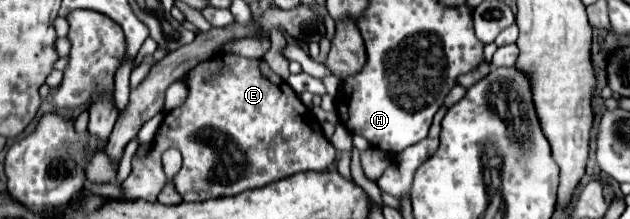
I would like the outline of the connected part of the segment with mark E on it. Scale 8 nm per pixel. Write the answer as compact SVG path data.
M218 54L198 68L190 70L188 76L188 98L182 106L170 110L162 120L148 156L132 158L132 174L122 182L122 198L126 200L148 200L156 202L156 196L164 188L162 152L168 148L178 148L182 154L182 168L174 176L172 184L180 192L182 200L204 202L208 198L234 196L250 188L262 188L270 182L288 178L296 172L326 170L336 160L336 150L322 134L322 128L308 110L298 94L282 80L264 60L252 60L240 54Z

